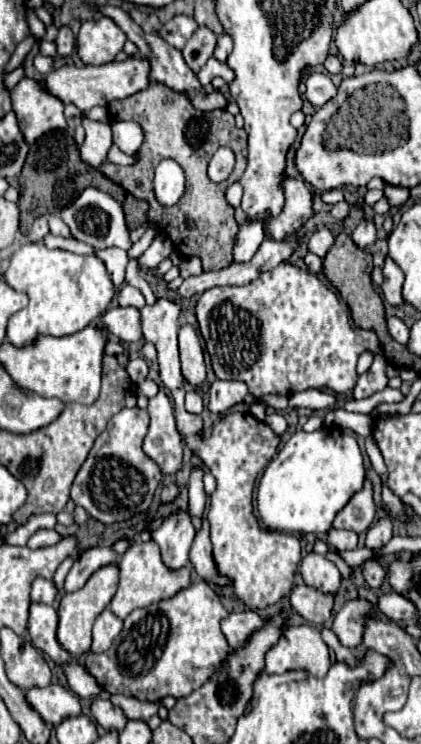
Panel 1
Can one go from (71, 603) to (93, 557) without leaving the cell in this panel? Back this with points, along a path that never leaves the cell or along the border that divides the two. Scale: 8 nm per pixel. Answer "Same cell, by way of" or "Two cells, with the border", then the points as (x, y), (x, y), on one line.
Two cells, with the border (66, 593), (72, 593), (82, 588), (96, 570), (108, 566), (108, 564), (117, 563)

